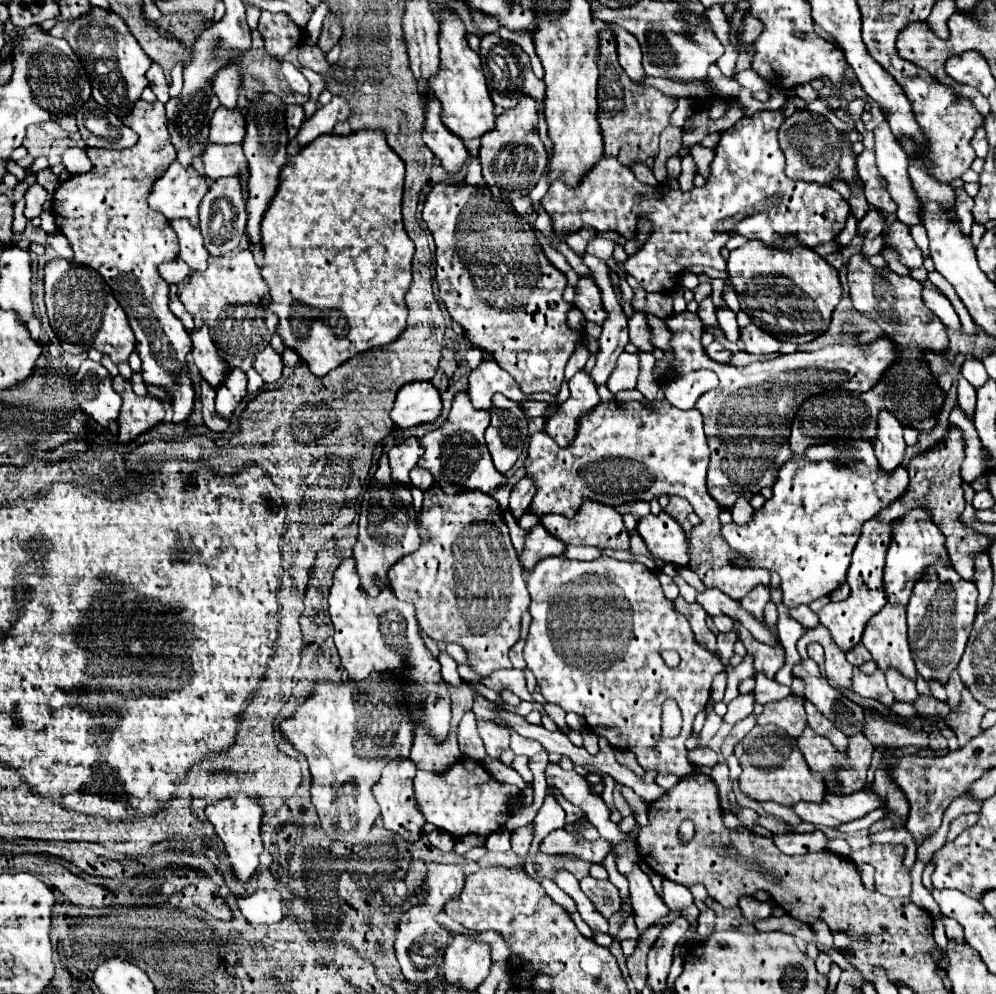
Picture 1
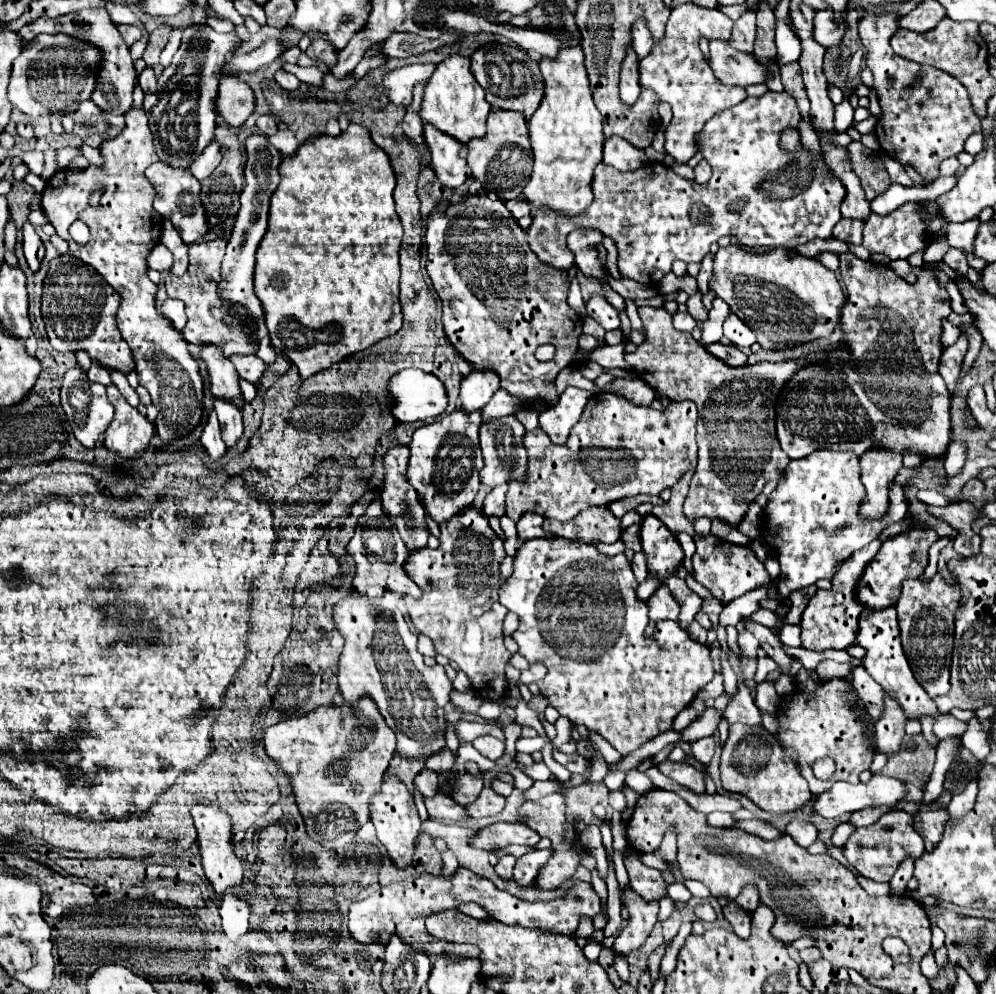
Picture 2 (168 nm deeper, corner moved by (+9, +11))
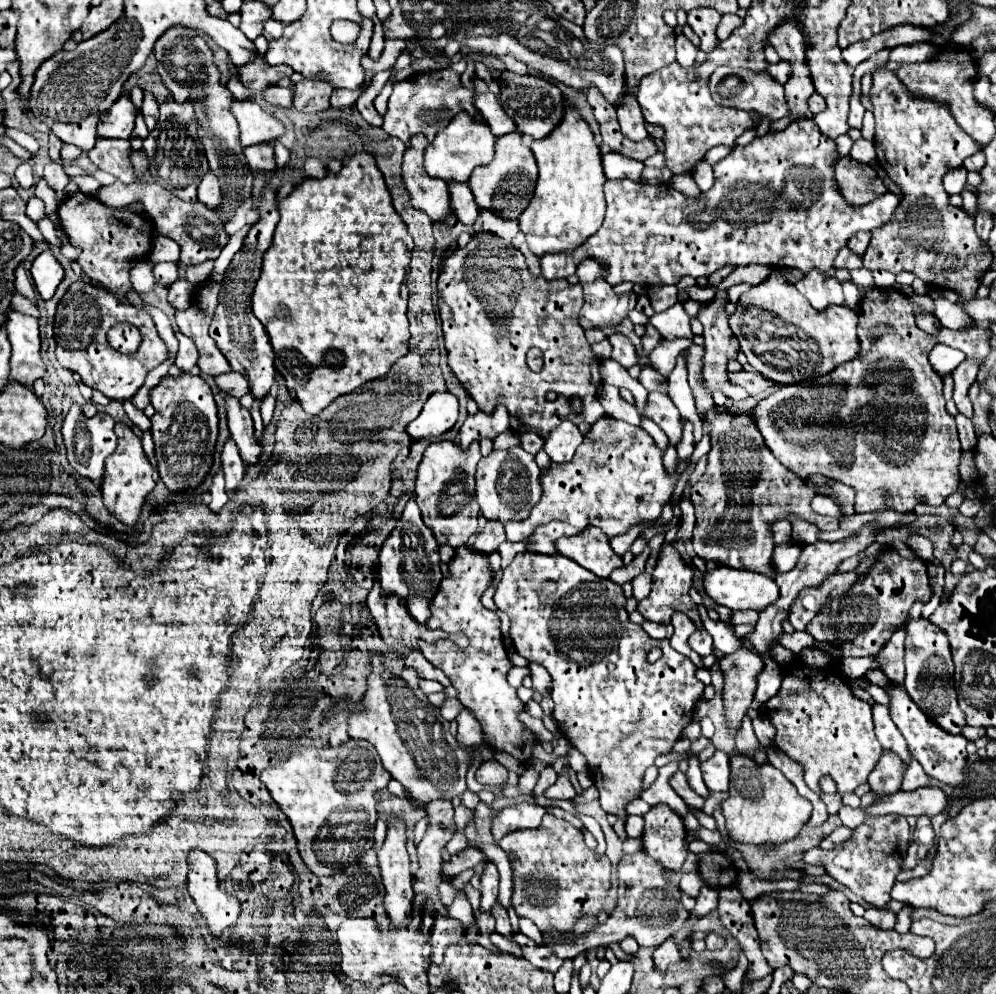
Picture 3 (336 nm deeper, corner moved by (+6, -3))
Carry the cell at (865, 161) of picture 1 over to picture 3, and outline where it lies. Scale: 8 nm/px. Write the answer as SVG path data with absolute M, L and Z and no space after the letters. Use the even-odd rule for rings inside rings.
M849 156L839 158L835 164L835 182L843 198L853 206L869 204L887 192L885 184L869 164L861 164Z

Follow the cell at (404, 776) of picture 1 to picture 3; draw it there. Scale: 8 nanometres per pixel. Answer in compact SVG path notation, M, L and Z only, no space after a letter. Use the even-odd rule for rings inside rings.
M393 820L393 824L387 830L385 842L377 844L375 850L377 850L379 868L381 868L383 888L385 888L383 906L385 906L385 912L389 916L389 920L391 920L389 928L399 928L403 924L403 920L407 918L407 914L411 912L411 906L413 906L413 890L411 890L413 876L411 876L411 870L409 870L409 854L405 850L405 824L399 822L399 820Z

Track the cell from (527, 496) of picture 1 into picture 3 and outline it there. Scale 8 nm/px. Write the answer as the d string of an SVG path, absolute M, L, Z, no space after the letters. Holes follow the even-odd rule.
M487 522L485 530L477 536L475 544L473 544L473 552L483 552L485 556L493 554L497 550L497 546L505 540L505 530L501 522Z

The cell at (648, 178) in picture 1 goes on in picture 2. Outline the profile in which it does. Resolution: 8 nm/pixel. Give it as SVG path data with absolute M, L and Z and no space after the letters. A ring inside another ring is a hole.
M608 138L604 142L604 164L614 166L616 170L638 170L640 166L648 164L648 158L644 150L636 150L630 142L624 142L624 138Z

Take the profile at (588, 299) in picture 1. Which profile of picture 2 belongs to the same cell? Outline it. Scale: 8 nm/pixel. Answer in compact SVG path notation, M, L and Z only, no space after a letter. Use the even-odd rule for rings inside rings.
M590 294L588 302L586 302L586 312L588 312L588 316L592 316L604 330L620 328L620 320L618 320L616 308L614 308L602 294Z

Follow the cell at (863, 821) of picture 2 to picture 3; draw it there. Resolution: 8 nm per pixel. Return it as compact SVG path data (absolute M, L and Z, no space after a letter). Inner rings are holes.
M839 826L839 828L837 828L837 830L833 830L833 832L831 832L827 838L823 838L819 846L821 846L821 848L825 848L825 850L833 850L835 846L843 844L843 842L845 842L845 840L851 836L851 832L853 832L853 830L845 828L845 826Z

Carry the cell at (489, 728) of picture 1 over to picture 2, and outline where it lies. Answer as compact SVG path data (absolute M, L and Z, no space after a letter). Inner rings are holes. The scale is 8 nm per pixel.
M490 734L476 738L472 744L474 744L474 748L476 748L482 756L486 756L486 758L490 758L490 760L498 760L498 758L504 754L504 742L498 740L498 738L494 738L494 736L490 736Z

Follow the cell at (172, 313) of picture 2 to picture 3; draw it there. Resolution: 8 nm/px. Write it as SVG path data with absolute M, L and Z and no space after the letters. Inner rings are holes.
M181 332L177 334L177 338L179 338L179 352L177 352L177 356L175 356L175 364L177 364L177 368L181 368L183 372L193 372L193 368L197 366L197 358L199 358L197 348L195 348L195 344L191 342L191 338L183 336Z

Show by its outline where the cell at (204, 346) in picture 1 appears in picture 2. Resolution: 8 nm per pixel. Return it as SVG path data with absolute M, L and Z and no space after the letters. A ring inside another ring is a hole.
M198 346L198 348L200 348L198 356L206 362L206 368L208 368L210 392L216 398L224 398L224 400L230 400L230 402L242 406L236 368L222 354L220 346Z

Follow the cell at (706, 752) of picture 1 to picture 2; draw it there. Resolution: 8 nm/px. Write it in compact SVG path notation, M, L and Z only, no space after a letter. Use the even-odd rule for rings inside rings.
M708 736L708 738L700 738L700 740L692 742L690 748L692 748L692 756L694 756L698 762L702 762L702 764L708 766L710 760L712 760L712 756L714 756L716 742L714 742L712 736Z

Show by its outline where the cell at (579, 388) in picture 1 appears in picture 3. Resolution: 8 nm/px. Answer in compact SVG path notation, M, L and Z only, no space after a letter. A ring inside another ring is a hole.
M565 420L561 422L555 430L551 430L551 434L545 438L545 452L549 454L551 462L555 464L563 464L569 462L577 450L577 446L581 444L583 436L579 432L579 428Z

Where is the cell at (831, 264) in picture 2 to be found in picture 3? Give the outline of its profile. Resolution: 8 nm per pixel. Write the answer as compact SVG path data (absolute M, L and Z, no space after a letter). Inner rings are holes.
M813 270L807 276L803 276L801 280L795 282L795 288L811 302L811 306L819 312L823 312L829 306L845 306L845 298L843 298L843 290L841 284L831 278L825 280L821 272Z

